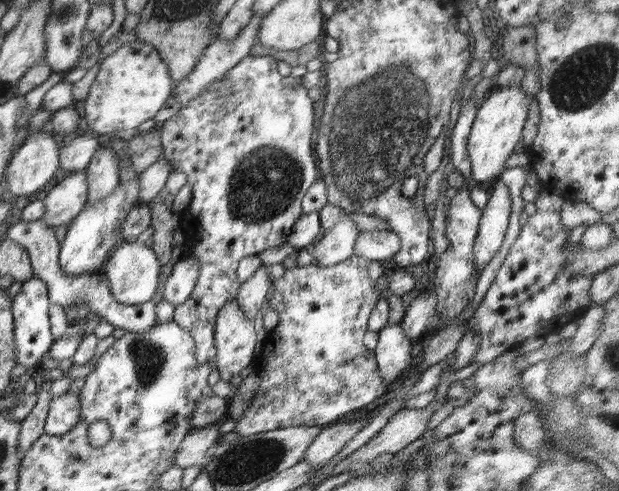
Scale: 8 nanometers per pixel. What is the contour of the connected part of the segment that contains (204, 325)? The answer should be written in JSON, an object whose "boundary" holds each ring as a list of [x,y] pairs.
{"boundary":[[[250,55],[242,58],[236,66],[221,79],[216,79],[214,83],[210,83],[208,89],[204,89],[200,95],[196,95],[191,99],[186,107],[181,107],[180,111],[166,122],[162,129],[159,129],[160,139],[163,147],[163,155],[167,163],[172,166],[174,171],[182,172],[187,179],[188,185],[192,187],[192,201],[187,207],[186,212],[192,212],[194,216],[194,231],[196,232],[196,244],[192,251],[189,252],[190,256],[198,258],[201,270],[199,271],[199,278],[196,282],[192,295],[181,303],[175,306],[173,320],[181,325],[186,331],[191,333],[195,341],[194,357],[201,364],[213,363],[216,358],[216,347],[214,326],[215,319],[218,312],[230,300],[234,300],[237,296],[241,284],[235,276],[238,262],[242,257],[248,255],[258,255],[265,249],[271,247],[278,247],[287,243],[289,233],[292,231],[294,223],[300,219],[302,214],[302,201],[306,190],[316,181],[316,157],[314,157],[314,145],[312,145],[312,133],[314,133],[314,101],[310,99],[307,93],[307,87],[304,87],[300,78],[296,77],[282,77],[277,72],[278,62],[269,55],[257,55],[254,57]]]}

